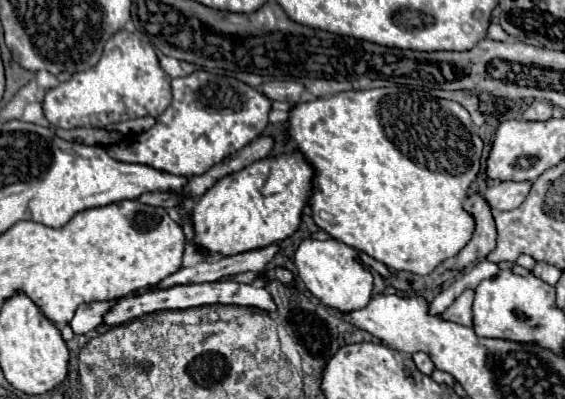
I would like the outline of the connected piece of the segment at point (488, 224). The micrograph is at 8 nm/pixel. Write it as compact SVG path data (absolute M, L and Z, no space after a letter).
M472 193L464 201L464 209L466 209L466 213L470 213L474 217L476 229L474 229L474 235L468 241L468 245L454 259L452 269L456 269L456 271L462 271L462 269L470 267L472 263L484 259L496 245L496 227L494 227L492 211L486 205L486 201L482 201L482 195Z

